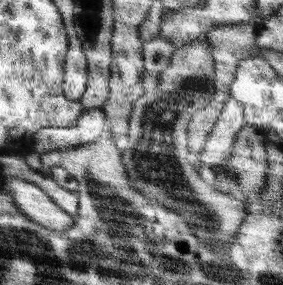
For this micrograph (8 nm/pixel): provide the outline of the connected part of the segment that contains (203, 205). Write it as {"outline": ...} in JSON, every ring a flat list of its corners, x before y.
{"outline":[[201,36,193,42,177,48,170,66,160,76,160,84,154,90,146,92,146,96,142,96,142,100,138,100,138,108,134,108,134,116,130,116,129,119,128,138,130,141,121,155,125,171,130,176,130,184,134,184,134,188,138,188,144,196,150,196,150,198,158,200,160,204,164,204,166,208,178,212,186,220,186,224,190,224,190,228,194,228,194,234,198,236,198,240,210,242,210,244,204,244,208,248,222,246,222,244,227,244,231,238,235,238,240,231,241,222,245,218,247,204,253,201,253,199,238,200,228,193,215,189,212,183,206,181,198,172,198,166,193,163,189,153,188,122,194,112,206,108,208,96,215,94,216,72,214,70,216,70,216,62,213,60,209,42,205,40,205,37,202,39]]}

